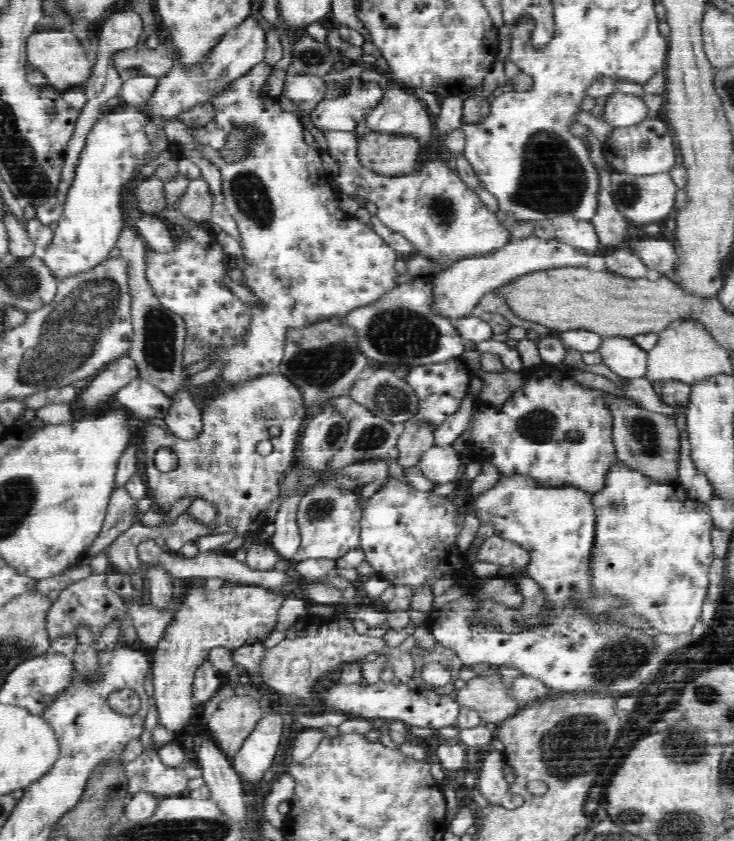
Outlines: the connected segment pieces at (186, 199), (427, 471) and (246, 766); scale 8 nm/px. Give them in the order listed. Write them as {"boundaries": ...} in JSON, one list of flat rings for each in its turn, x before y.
{"boundaries":[[[201,176,189,179,186,190,173,200,173,208,191,220,208,224,211,206,214,203,210,198,211,194,209,185]],[[453,447,432,448,422,456,418,467,424,476,439,485,456,480,460,459,460,454]],[[276,710,264,712,240,750,230,760,241,780,246,780,250,786,260,786,264,782,264,774,274,764,282,730,282,714]]]}

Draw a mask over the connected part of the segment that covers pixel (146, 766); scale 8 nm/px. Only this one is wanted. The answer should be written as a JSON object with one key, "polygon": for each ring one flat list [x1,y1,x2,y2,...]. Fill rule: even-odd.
{"polygon":[[146,748,134,760,125,764,129,793,137,790,152,792,158,797,180,795,188,791,188,777,182,765,162,762,157,749]]}

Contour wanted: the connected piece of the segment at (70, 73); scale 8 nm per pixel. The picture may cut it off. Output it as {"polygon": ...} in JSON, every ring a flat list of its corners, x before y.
{"polygon":[[69,27,34,31,27,43,27,61,46,73,48,83,61,92,75,88,80,83,86,84,96,66,94,60,90,60,90,52,82,38,76,36]]}

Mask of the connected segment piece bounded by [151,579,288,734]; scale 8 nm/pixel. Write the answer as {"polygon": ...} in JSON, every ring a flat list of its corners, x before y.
{"polygon":[[202,579,187,581,183,594,176,595,178,608,158,639,151,665,154,700,164,728,174,734,195,715,191,684,195,673,209,662,214,648,254,645,272,636,280,626,278,612,287,597,277,590,230,580,220,588,206,588]]}

